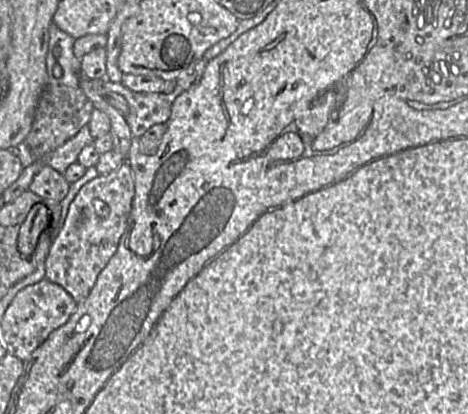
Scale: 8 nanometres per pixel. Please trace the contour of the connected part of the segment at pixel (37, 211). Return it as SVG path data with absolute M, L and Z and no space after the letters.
M44 203L34 204L18 233L17 248L22 255L35 255L39 237L47 226L48 207Z

